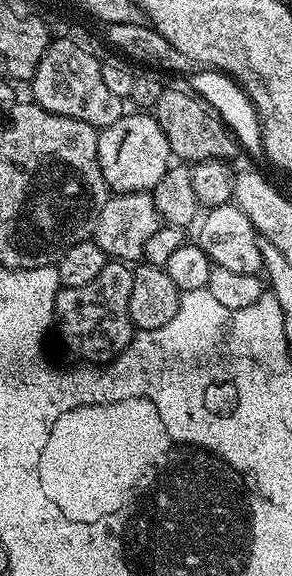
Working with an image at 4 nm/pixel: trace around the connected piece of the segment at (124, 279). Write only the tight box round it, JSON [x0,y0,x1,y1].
[52,262,136,366]

